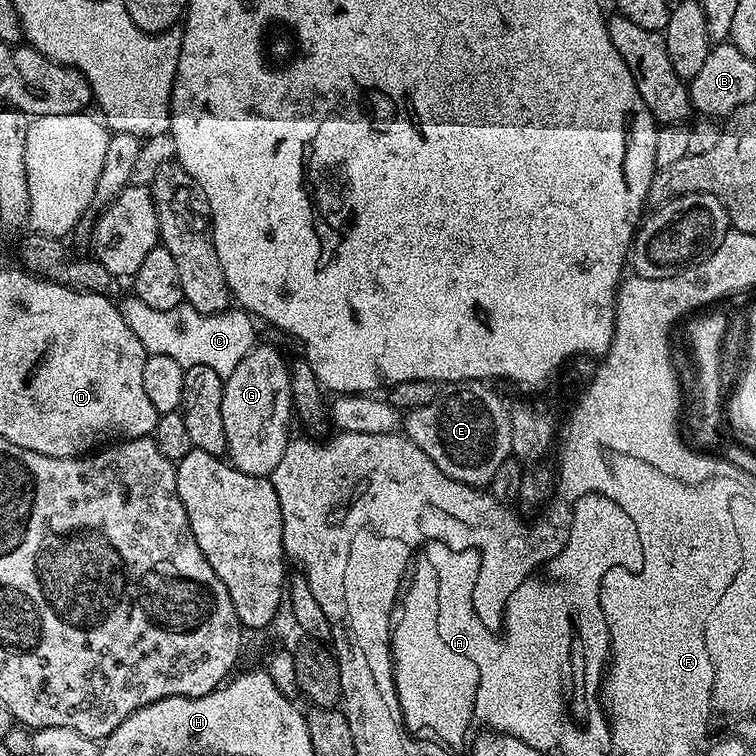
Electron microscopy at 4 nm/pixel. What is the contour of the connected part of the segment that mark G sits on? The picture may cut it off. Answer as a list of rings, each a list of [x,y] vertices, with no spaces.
[[[258,344],[249,351],[246,358],[234,368],[234,373],[225,377],[222,390],[222,430],[226,430],[227,459],[235,468],[242,470],[242,474],[271,477],[278,462],[282,462],[284,451],[290,442],[288,419],[293,419],[294,409],[289,363],[278,349],[263,344]]]

